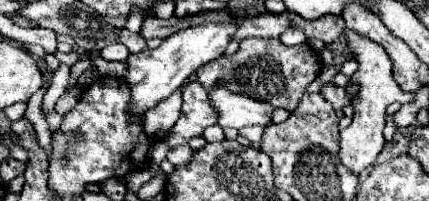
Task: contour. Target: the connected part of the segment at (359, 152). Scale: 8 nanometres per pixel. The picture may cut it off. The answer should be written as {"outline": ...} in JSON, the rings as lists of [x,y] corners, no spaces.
{"outline":[[[348,31],[348,45],[350,45],[350,53],[354,55],[354,59],[358,61],[358,71],[352,75],[352,81],[356,85],[360,85],[358,91],[358,99],[354,101],[354,119],[350,123],[350,127],[346,127],[344,131],[340,131],[340,151],[338,157],[342,161],[342,165],[346,165],[352,173],[360,175],[364,169],[368,169],[370,165],[374,165],[378,153],[384,149],[384,117],[386,117],[386,107],[394,101],[400,104],[410,103],[412,95],[400,91],[398,83],[392,79],[392,63],[390,57],[386,55],[386,51],[382,51],[382,47],[378,47],[378,43],[370,43],[370,39],[362,39],[358,33]]]}

